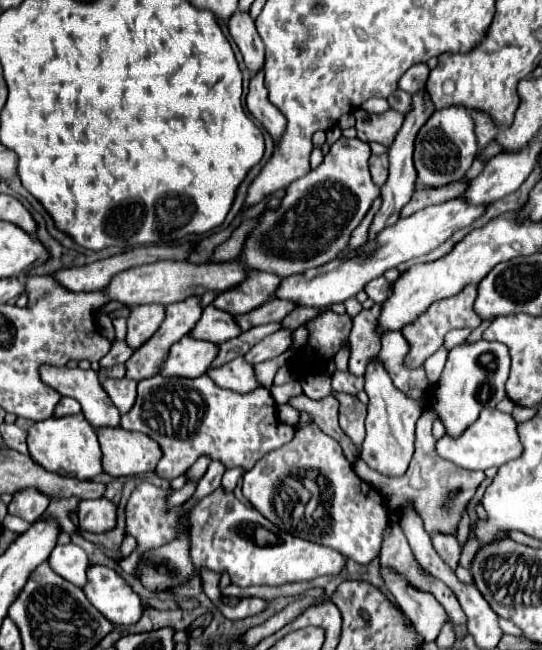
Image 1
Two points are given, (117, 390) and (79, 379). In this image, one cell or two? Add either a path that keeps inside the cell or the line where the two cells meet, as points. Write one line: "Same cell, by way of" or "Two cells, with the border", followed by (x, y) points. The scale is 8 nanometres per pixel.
Two cells, with the border (101, 380), (104, 391), (121, 414)

